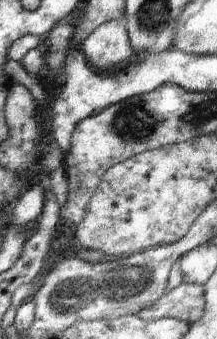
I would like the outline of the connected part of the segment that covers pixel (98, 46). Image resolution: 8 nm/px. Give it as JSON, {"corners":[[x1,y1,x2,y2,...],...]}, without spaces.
{"corners":[[117,19,95,28,80,50,95,68,103,70,119,68,135,56,125,25]]}

